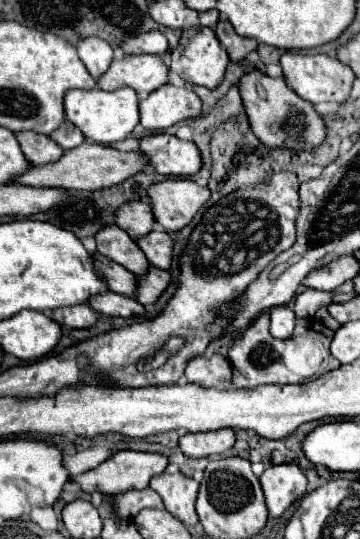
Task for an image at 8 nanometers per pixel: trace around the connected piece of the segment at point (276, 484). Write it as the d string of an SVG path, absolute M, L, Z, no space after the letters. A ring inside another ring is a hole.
M296 464L270 466L260 476L270 516L278 518L288 506L306 494L306 476Z

